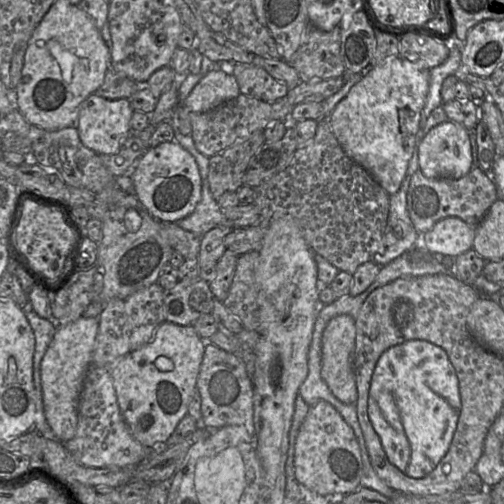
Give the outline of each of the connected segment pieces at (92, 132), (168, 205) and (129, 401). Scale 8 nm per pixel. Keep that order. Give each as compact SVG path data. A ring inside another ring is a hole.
M93 93L82 103L73 127L77 129L84 146L99 155L113 155L119 151L132 131L130 121L133 113L129 99L109 100Z
M176 141L148 149L135 164L131 179L137 199L161 223L176 223L187 217L201 199L202 183L197 162Z
M164 321L148 343L119 359L113 367L112 379L121 414L133 437L143 446L165 443L178 423L188 414L189 403L197 390L206 344L207 340L202 339L192 325L182 326Z

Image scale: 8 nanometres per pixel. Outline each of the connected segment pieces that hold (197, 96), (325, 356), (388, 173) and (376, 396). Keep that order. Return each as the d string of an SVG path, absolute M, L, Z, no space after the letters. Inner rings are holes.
M214 69L202 77L181 105L191 112L205 113L239 95L235 76Z
M347 314L332 318L321 340L321 377L332 394L344 404L355 404L358 393L353 370L356 322Z
M407 53L405 57L390 56L364 73L328 118L331 130L346 155L368 171L389 195L399 190L405 178L420 129L421 111L426 102L429 83L430 69L423 67L417 53Z
M412 339L387 349L374 369L368 413L391 464L412 478L430 474L447 453L461 410L458 377L446 351L427 340Z

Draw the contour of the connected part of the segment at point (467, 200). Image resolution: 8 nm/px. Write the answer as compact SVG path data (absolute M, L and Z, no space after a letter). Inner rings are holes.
M473 167L459 179L430 179L418 169L410 179L407 210L416 232L423 235L439 220L447 217L458 217L476 227L497 199L498 191L491 175L479 167Z

